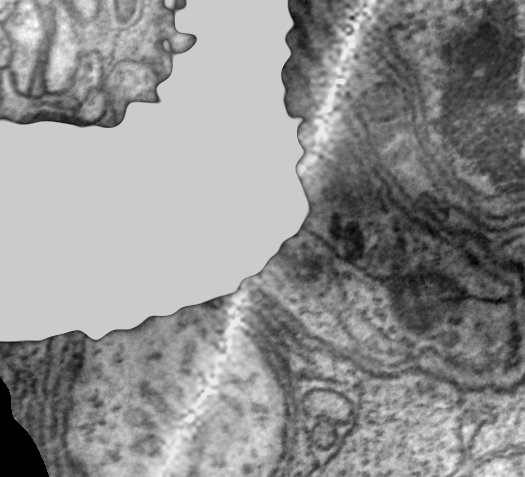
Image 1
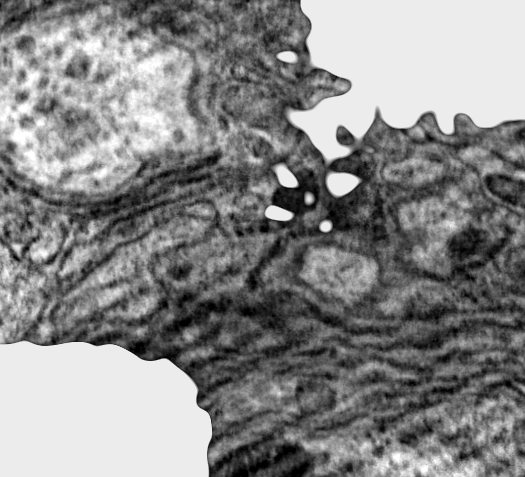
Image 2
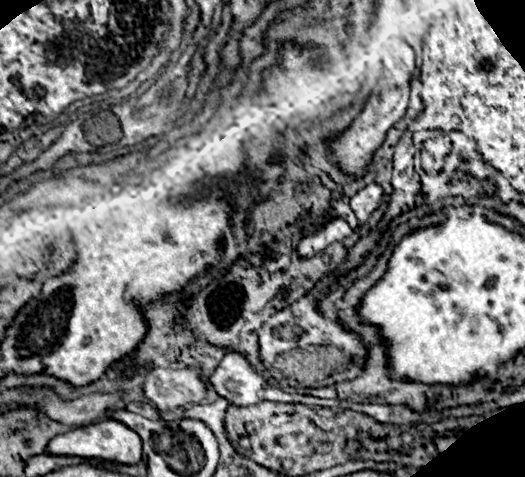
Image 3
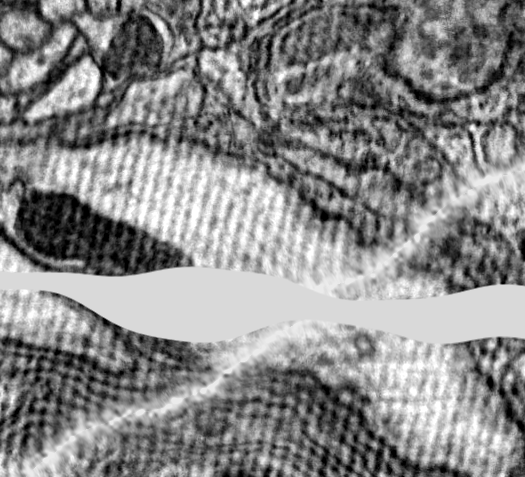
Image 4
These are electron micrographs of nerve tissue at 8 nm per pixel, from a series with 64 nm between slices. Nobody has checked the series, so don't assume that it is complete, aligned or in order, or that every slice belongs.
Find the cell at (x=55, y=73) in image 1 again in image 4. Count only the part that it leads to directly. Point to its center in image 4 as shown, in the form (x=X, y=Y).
(x=79, y=89)

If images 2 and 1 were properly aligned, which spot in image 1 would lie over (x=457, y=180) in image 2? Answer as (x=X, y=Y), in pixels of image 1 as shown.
(x=132, y=48)

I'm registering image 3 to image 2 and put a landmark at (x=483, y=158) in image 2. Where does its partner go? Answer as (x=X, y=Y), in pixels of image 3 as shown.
(x=71, y=414)

